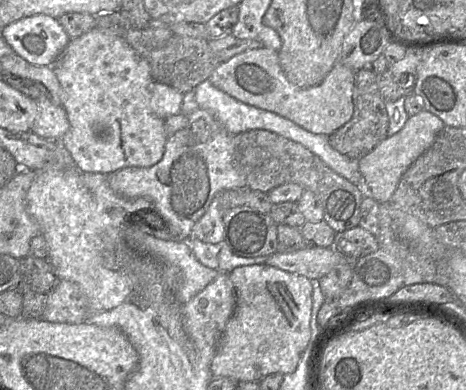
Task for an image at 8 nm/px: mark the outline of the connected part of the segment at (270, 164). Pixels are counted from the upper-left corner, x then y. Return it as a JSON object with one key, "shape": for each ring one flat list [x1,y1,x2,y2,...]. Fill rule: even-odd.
{"shape":[[251,130,235,135,237,146,238,168,246,178,247,188,253,191,267,193,271,189,287,183,295,183,305,190,312,191,320,201,325,221,336,233,352,229,359,225,361,202,366,194,361,187,351,183,328,167,317,155,301,144,286,139,266,130]]}

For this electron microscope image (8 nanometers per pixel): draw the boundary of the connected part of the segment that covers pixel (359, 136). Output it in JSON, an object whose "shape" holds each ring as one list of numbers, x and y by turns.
{"shape":[[366,68,355,71,352,99,353,114,351,119,331,133,328,140,337,152,358,161,388,137,389,118,385,108,385,101,378,89,378,76,372,71]]}

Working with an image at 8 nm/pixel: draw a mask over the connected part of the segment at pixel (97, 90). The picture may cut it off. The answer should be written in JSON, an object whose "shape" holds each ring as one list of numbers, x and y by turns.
{"shape":[[95,27,70,39,52,68,61,86,61,106,69,121,69,129,60,141,71,153,77,170,110,175,128,167,151,167,162,159,167,136,164,120,151,110,151,84,154,80,150,67,123,38]]}

